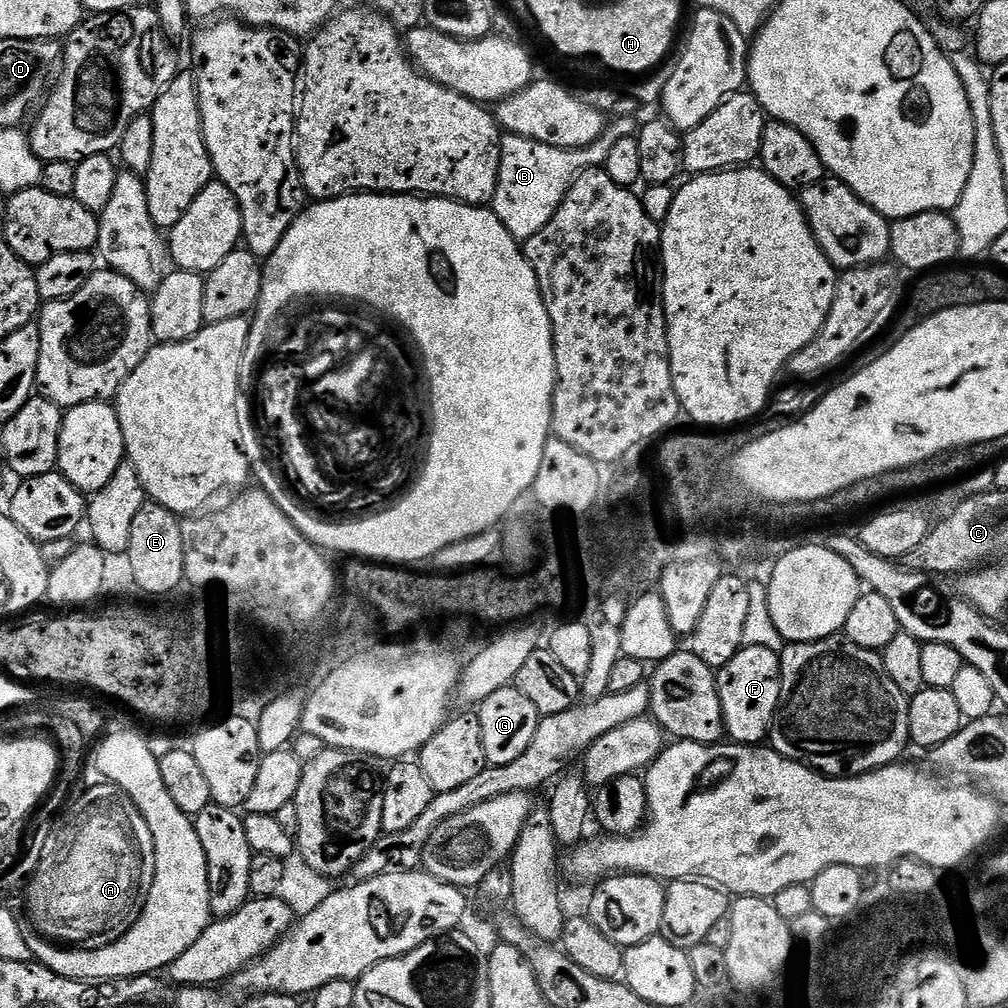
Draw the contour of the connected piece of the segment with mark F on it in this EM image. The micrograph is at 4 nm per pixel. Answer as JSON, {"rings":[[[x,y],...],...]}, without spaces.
{"rings":[[[745,646],[738,654],[734,654],[734,658],[730,658],[730,662],[726,662],[724,668],[716,672],[716,685],[727,739],[738,744],[763,745],[769,739],[772,719],[776,716],[776,707],[780,701],[780,653],[762,646]]]}

